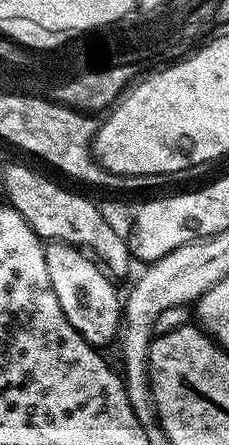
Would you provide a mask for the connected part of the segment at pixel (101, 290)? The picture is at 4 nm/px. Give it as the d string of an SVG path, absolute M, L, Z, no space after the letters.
M48 242L43 252L45 269L49 269L49 285L53 285L53 293L57 301L61 301L61 309L69 325L73 325L73 329L77 329L77 333L81 333L81 337L85 337L85 341L89 341L89 345L97 349L104 349L103 347L109 346L110 343L112 346L121 330L121 291L119 295L118 289L115 288L116 280L108 275L86 250L71 247L68 243Z

